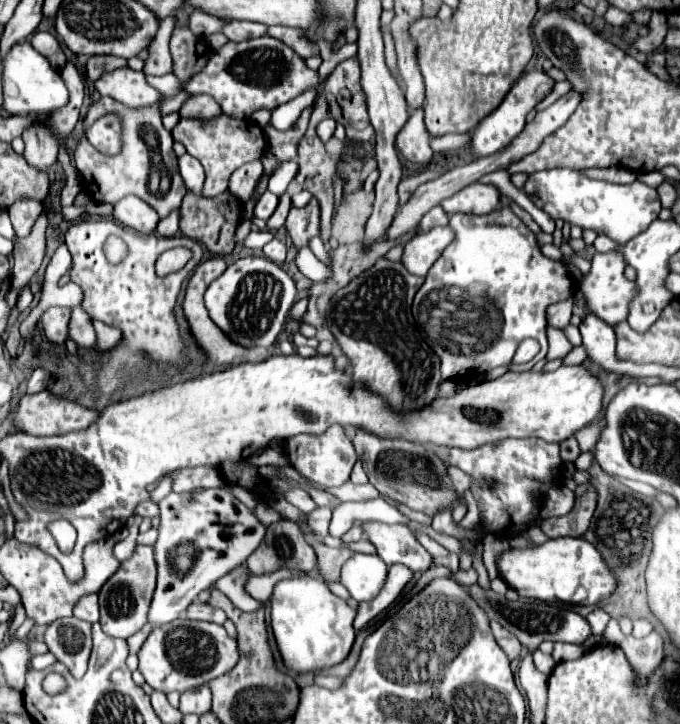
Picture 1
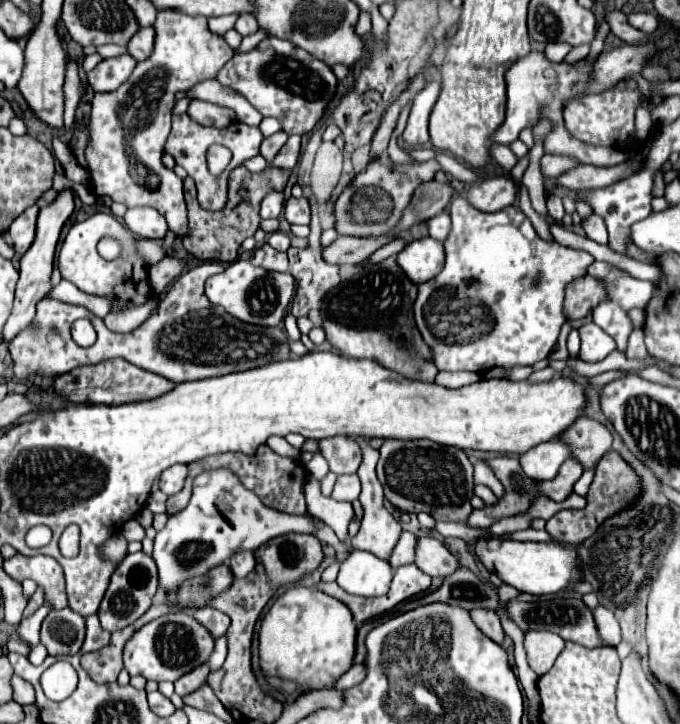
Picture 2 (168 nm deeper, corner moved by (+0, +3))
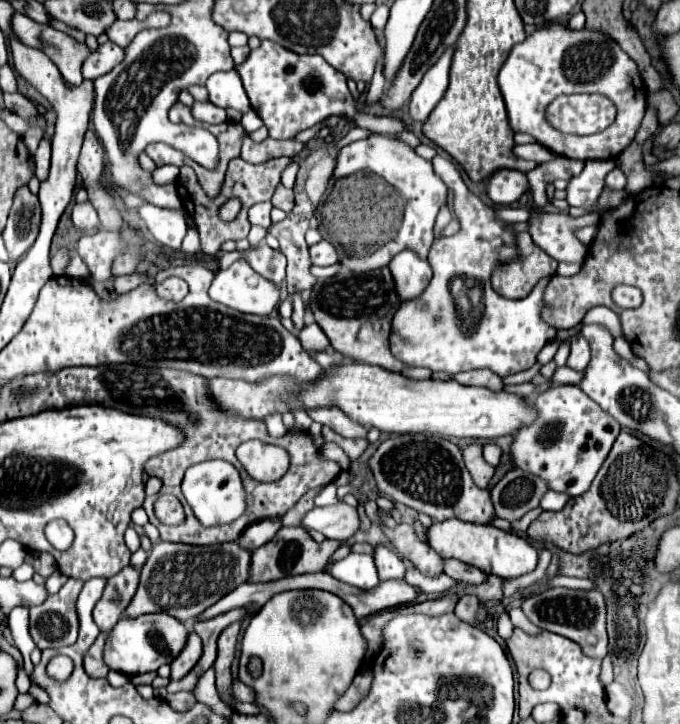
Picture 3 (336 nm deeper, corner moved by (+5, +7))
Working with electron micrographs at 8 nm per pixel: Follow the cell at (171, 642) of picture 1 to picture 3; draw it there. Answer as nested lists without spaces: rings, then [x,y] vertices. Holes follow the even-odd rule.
[[[149,613],[149,615],[139,615],[135,619],[123,617],[107,635],[105,649],[103,649],[105,665],[129,677],[157,671],[163,663],[171,663],[173,657],[181,653],[181,647],[185,647],[187,633],[189,631],[183,623],[179,623],[177,619],[165,613]]]

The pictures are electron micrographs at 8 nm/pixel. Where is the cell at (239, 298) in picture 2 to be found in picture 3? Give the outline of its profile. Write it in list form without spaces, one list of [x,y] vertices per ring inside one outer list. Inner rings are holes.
[[[245,259],[235,261],[229,269],[219,271],[211,283],[213,301],[239,313],[269,315],[279,305],[279,289],[257,275]]]

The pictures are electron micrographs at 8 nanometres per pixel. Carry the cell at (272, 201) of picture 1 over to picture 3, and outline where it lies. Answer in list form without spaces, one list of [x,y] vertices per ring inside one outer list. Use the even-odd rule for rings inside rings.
[[[257,203],[249,209],[249,223],[251,225],[261,225],[261,227],[269,227],[271,225],[271,217],[269,217],[269,211],[271,211],[271,203]]]

